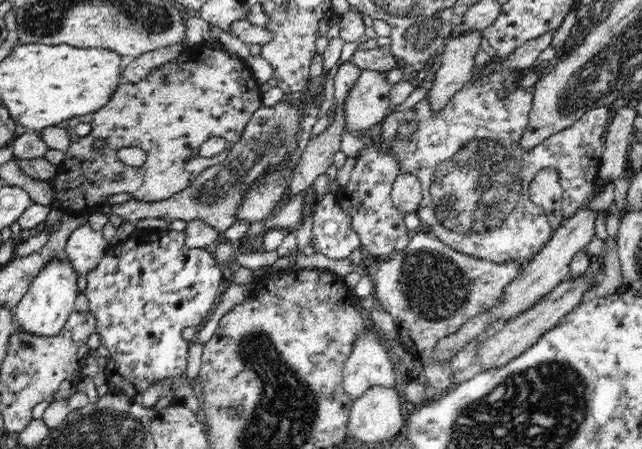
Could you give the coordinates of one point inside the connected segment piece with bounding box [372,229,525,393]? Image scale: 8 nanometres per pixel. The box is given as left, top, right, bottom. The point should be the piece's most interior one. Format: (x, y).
(429, 289)

